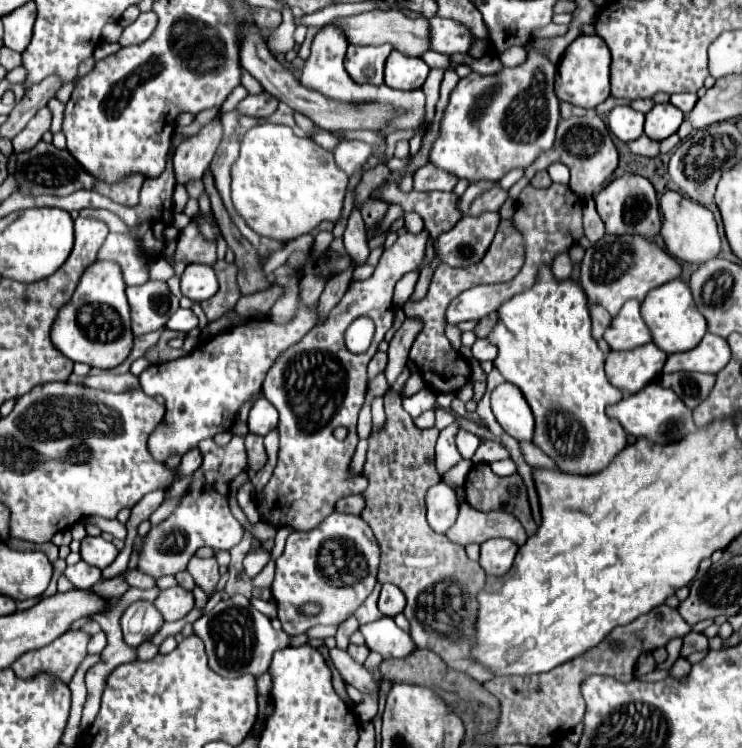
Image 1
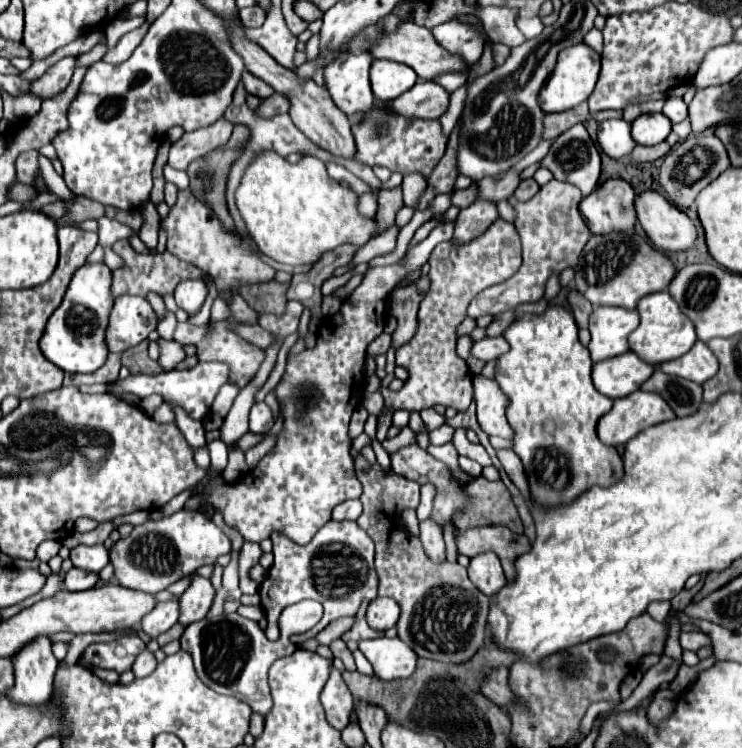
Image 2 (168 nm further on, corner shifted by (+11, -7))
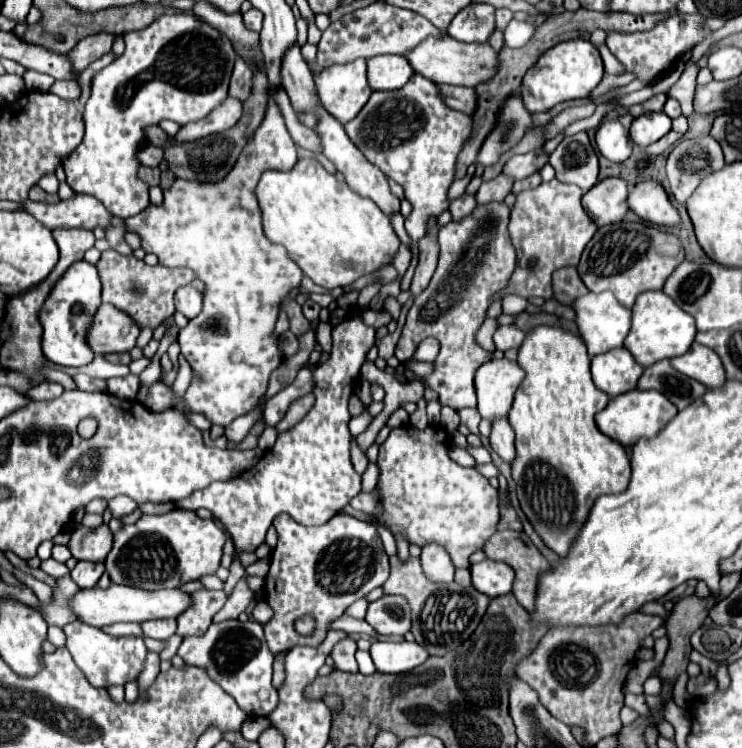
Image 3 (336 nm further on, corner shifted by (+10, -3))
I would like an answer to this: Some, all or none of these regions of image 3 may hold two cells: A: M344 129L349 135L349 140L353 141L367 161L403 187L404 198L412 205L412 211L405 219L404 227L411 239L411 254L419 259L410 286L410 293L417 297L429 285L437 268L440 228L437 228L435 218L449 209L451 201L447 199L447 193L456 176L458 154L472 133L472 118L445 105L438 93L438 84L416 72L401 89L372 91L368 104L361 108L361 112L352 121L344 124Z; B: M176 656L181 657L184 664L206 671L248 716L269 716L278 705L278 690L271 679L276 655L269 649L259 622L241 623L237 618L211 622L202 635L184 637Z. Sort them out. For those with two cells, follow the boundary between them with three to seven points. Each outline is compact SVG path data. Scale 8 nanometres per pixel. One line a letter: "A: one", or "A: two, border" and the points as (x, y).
A: two, border (435, 217), (433, 216), (426, 223), (425, 234), (418, 241), (418, 257)
B: one

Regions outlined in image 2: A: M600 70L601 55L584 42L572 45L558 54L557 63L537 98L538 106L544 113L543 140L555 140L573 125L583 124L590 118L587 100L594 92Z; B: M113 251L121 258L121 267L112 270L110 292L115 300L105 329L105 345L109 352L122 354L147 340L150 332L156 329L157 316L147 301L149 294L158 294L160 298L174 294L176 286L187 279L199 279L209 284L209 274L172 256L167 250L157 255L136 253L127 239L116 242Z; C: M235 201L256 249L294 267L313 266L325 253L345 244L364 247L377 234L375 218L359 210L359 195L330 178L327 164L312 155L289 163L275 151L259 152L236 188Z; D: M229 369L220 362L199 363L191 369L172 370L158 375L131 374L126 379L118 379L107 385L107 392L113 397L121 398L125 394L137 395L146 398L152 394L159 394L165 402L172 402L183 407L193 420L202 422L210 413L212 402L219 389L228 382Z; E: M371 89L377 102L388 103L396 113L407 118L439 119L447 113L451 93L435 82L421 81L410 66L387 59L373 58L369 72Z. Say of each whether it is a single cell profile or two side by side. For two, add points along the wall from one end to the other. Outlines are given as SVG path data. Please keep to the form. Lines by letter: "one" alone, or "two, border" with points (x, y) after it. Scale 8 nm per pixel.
A: two, border (586, 100), (584, 99), (571, 108), (544, 114)
B: two, border (146, 298), (124, 294), (115, 299)
C: one
D: one
E: two, border (419, 80), (405, 92), (387, 102)

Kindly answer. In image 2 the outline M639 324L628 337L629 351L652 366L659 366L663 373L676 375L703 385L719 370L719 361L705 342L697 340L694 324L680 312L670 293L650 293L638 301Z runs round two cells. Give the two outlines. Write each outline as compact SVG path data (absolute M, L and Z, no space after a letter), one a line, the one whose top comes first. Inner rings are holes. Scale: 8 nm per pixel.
M660 291L650 293L638 301L639 324L628 337L629 351L636 353L639 359L652 366L659 366L665 361L672 361L688 353L696 343L697 334L694 324L680 312L670 293Z
M696 340L688 353L659 365L663 373L703 385L719 370L719 361L705 342Z

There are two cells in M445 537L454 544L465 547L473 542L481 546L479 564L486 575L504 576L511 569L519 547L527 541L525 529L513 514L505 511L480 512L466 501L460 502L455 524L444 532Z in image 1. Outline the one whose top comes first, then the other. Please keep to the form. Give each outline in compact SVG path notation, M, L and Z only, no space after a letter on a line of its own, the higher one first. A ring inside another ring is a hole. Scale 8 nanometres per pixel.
M466 501L460 502L455 524L443 535L463 547L473 542L480 545L495 537L514 540L519 547L527 541L525 529L513 514L505 511L480 512Z
M495 537L486 540L481 546L479 564L486 575L504 576L511 569L515 555L519 551L518 543L509 538Z

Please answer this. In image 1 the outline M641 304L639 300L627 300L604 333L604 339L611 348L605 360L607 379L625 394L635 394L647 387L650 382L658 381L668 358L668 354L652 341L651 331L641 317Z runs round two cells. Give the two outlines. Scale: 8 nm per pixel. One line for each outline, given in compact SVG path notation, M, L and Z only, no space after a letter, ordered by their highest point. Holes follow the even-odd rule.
M627 300L613 317L611 326L604 333L611 350L631 350L651 343L651 331L641 317L641 304L639 300Z
M653 341L631 350L611 350L606 354L605 373L613 386L625 394L635 394L647 387L650 382L658 381L667 358L668 354L658 348Z

